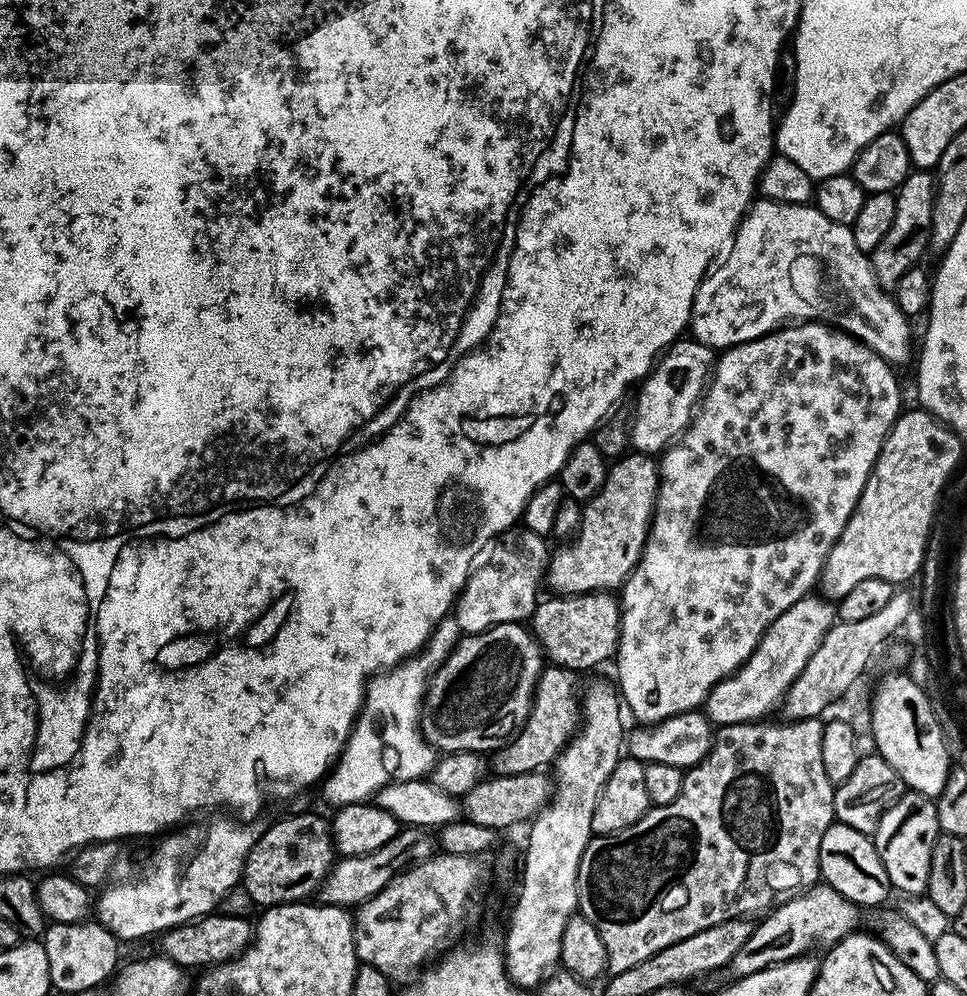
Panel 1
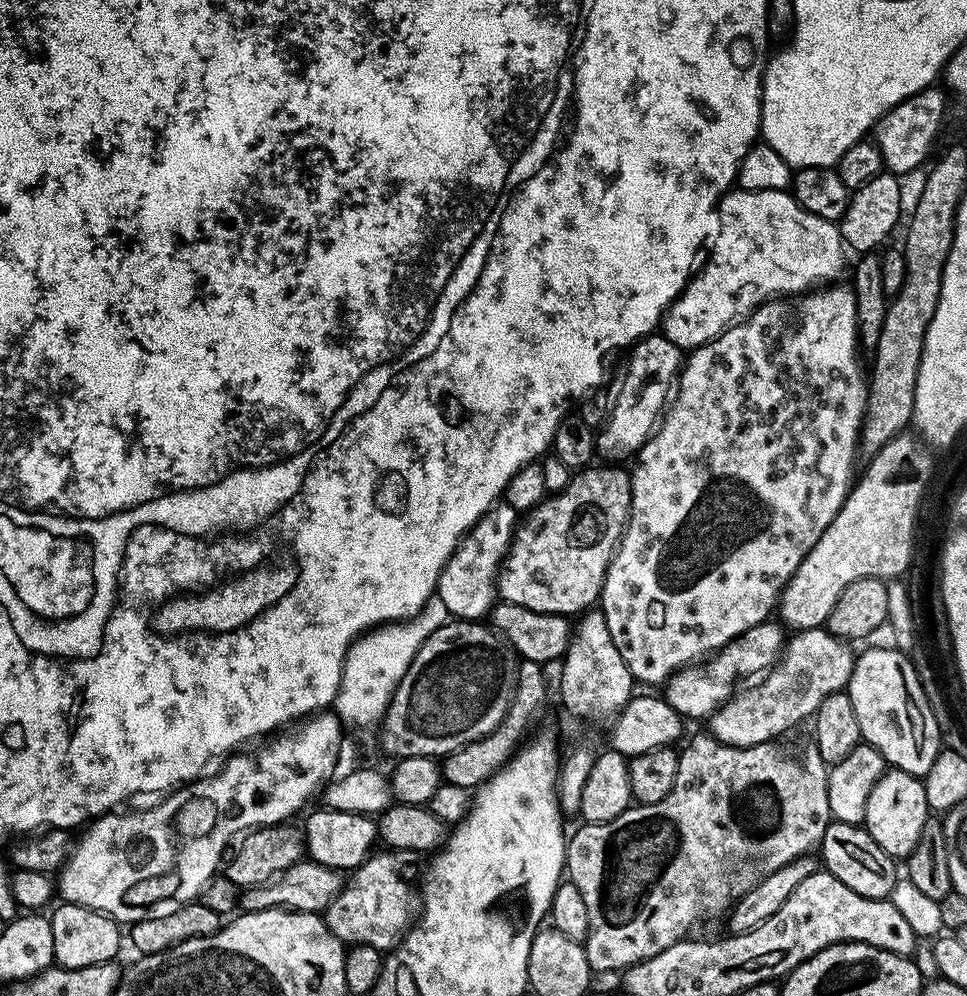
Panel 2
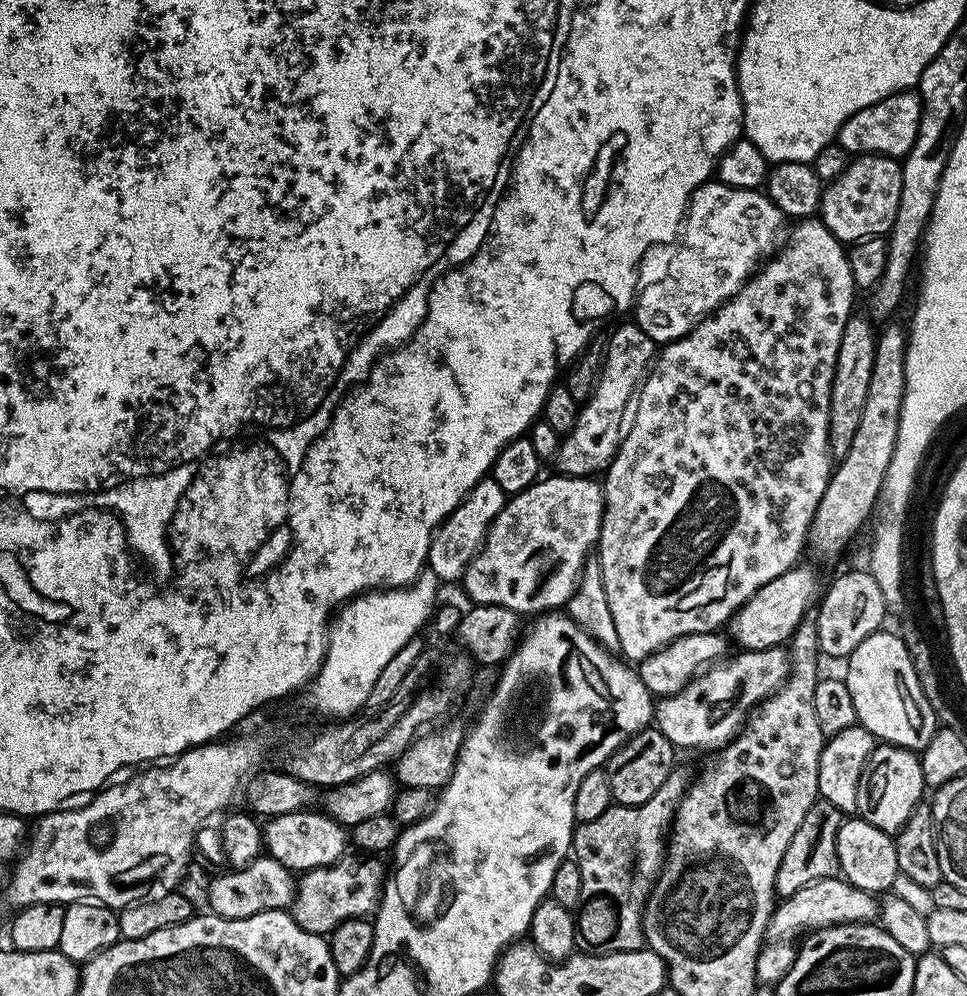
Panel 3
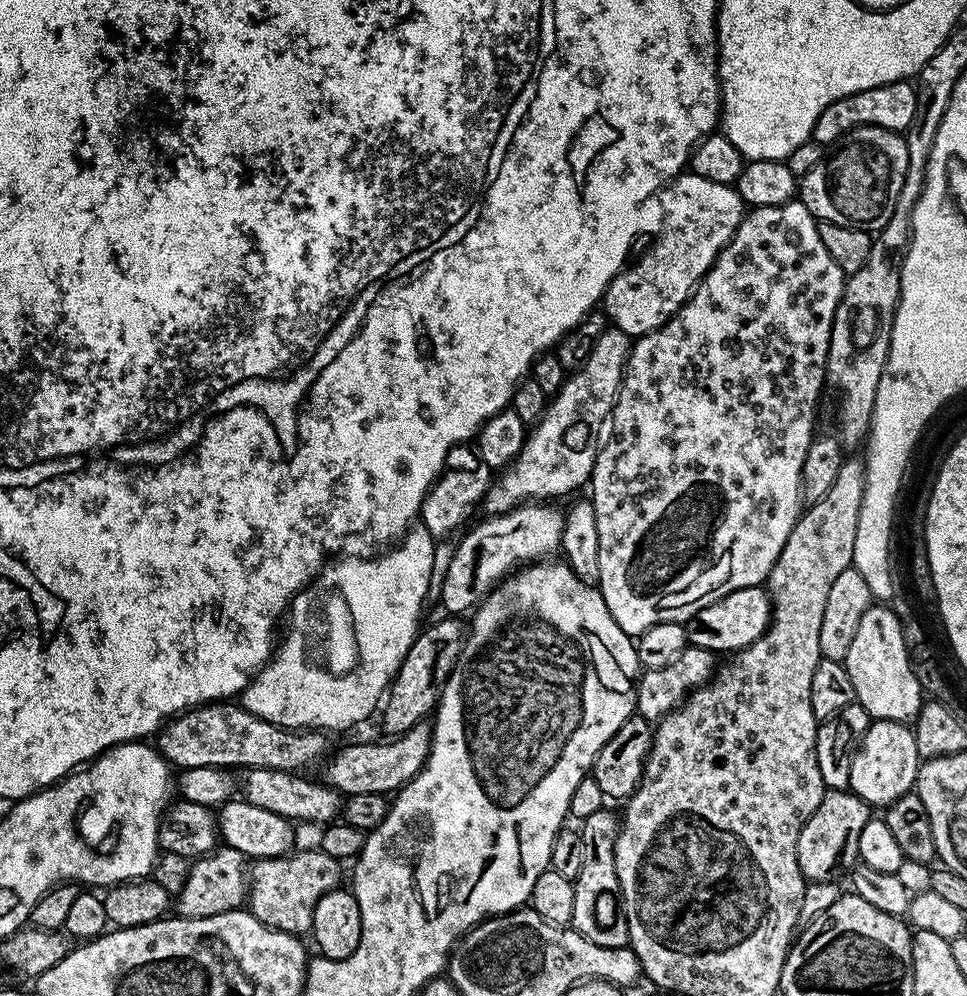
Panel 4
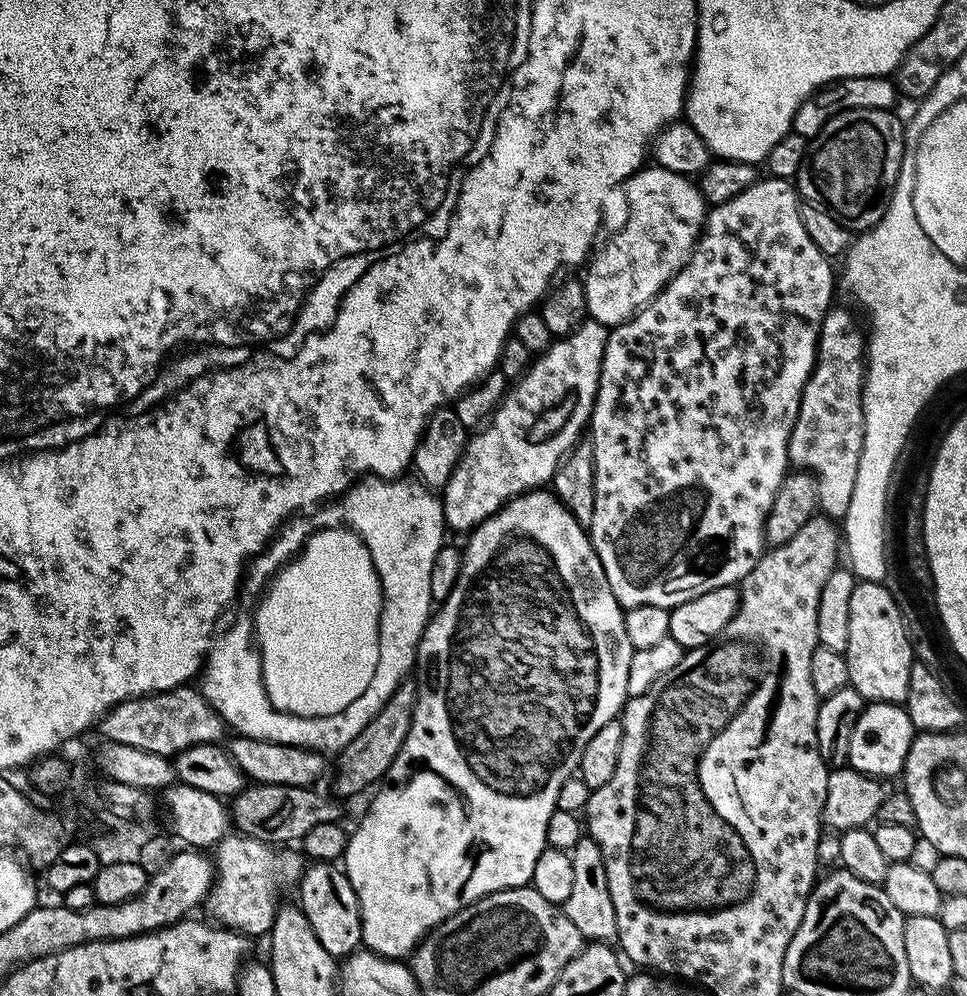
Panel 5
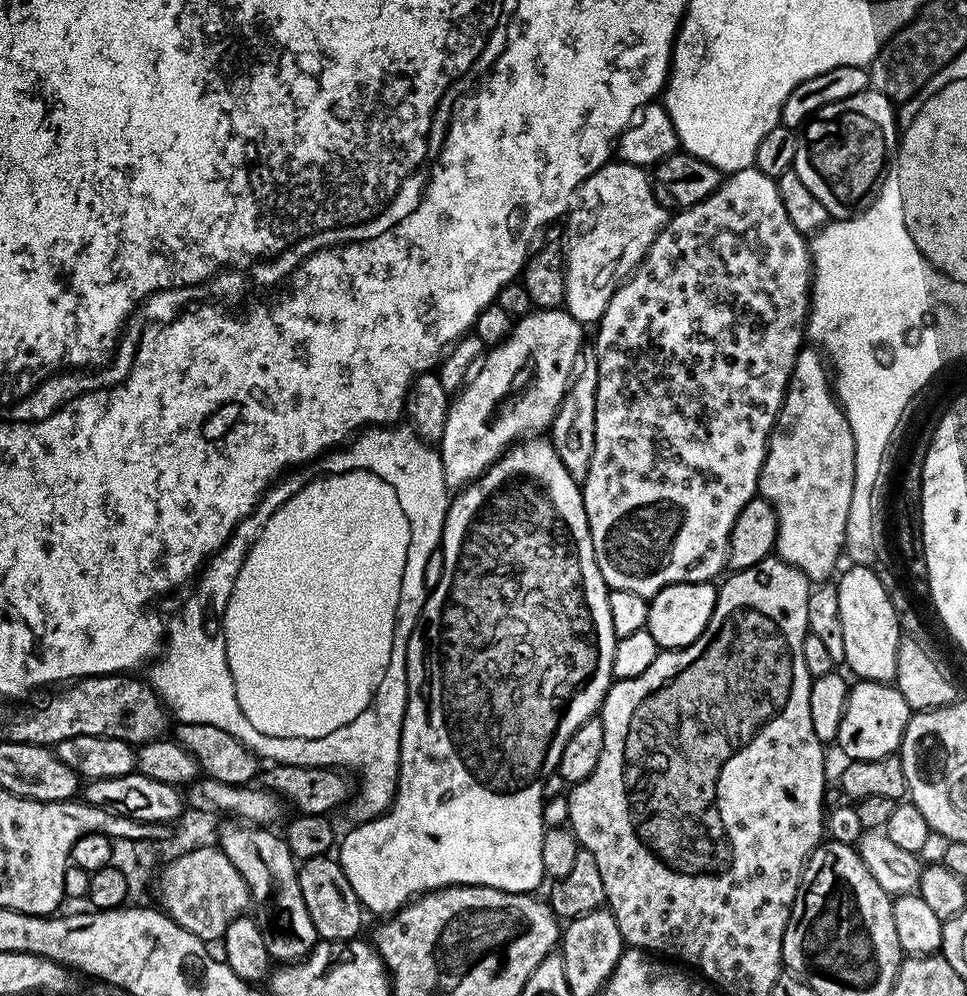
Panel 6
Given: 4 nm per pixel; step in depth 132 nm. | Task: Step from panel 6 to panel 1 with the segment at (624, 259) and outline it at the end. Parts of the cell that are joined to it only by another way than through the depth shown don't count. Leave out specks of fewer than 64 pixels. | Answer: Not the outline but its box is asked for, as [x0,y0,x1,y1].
[690,198,914,366]

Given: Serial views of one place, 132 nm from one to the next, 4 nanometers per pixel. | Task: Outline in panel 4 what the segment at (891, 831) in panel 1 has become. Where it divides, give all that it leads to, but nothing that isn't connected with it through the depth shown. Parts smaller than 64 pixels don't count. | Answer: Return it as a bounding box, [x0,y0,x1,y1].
[848,720,921,809]

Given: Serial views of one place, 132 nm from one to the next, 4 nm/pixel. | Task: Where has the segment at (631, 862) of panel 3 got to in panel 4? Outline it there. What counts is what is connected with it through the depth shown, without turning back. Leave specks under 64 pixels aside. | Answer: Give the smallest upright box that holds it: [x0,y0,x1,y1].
[571,807,628,948]

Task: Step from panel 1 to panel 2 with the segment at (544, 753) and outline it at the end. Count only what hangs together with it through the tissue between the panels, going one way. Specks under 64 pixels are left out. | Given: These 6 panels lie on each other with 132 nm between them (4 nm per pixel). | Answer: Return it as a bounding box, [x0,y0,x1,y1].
[442,660,548,790]

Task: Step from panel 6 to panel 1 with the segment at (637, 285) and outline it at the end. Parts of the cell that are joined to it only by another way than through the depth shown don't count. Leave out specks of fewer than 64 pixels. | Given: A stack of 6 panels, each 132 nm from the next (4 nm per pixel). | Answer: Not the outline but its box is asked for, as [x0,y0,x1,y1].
[614,322,902,726]

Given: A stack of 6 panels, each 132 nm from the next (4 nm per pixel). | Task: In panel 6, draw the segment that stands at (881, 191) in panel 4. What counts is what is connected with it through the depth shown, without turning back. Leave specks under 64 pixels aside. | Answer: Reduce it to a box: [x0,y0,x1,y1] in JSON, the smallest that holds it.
[794,91,898,220]

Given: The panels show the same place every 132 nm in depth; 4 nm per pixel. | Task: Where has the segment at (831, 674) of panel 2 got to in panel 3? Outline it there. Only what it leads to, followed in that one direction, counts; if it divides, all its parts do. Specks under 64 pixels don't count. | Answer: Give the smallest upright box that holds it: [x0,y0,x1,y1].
[654,647,790,749]

